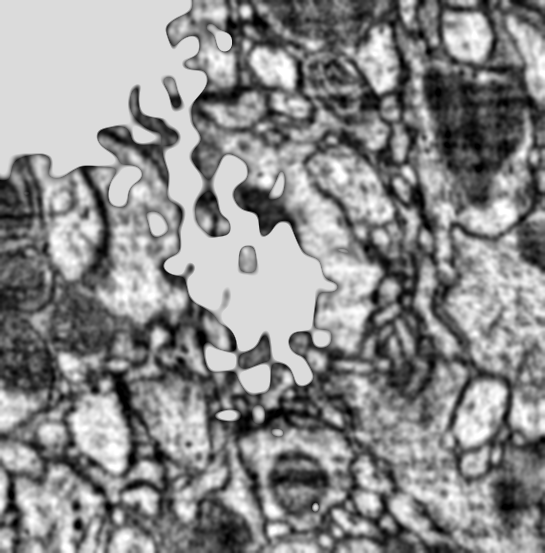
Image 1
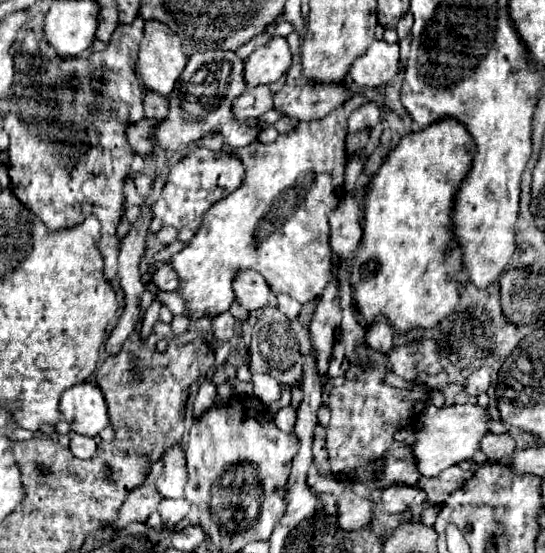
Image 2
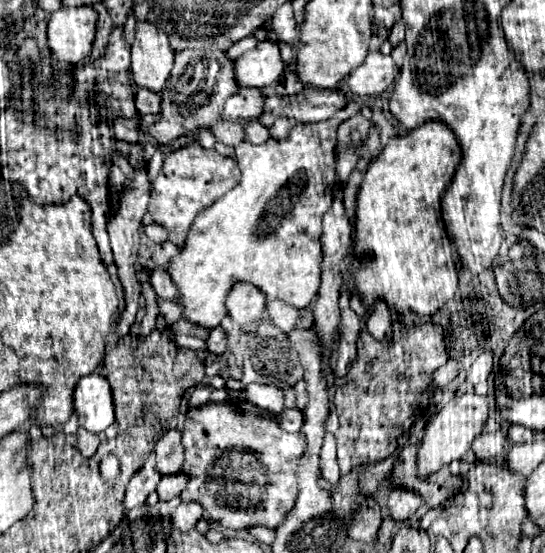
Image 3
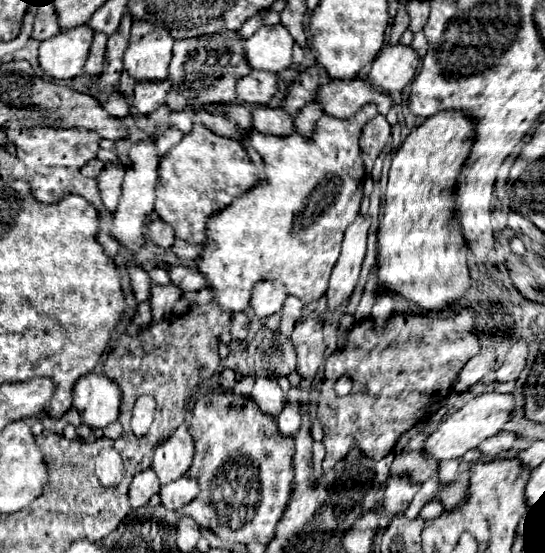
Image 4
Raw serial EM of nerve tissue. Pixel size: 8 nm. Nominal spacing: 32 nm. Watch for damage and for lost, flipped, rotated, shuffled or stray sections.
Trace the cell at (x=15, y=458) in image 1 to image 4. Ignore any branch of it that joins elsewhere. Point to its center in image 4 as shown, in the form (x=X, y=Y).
(x=536, y=453)

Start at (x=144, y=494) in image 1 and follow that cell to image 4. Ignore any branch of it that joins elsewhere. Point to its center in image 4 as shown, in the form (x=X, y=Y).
(x=399, y=495)

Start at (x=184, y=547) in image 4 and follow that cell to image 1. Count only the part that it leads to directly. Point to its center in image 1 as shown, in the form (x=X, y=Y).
(x=351, y=524)

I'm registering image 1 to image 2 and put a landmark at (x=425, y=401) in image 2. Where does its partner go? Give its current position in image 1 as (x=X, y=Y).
(x=117, y=390)

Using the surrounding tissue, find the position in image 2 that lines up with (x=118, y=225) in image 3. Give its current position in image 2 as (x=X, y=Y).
(x=127, y=236)

